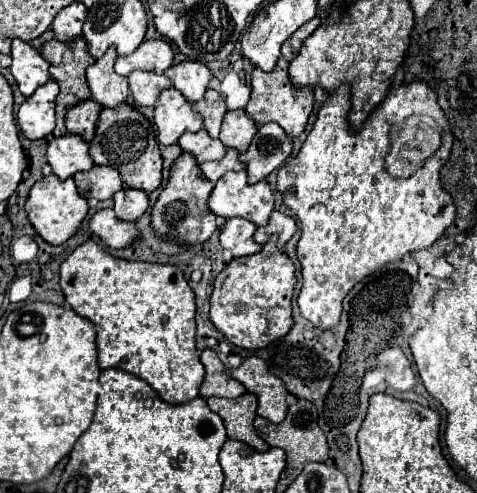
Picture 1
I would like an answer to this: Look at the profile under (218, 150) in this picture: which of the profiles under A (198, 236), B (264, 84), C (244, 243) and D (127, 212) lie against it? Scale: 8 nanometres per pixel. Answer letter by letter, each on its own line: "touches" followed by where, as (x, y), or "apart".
A: touches (193, 156)
B: apart
C: apart
D: apart

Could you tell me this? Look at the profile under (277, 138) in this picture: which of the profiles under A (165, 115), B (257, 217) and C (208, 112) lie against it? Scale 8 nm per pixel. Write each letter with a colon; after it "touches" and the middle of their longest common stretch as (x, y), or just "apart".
A: apart
B: touches (249, 181)
C: apart

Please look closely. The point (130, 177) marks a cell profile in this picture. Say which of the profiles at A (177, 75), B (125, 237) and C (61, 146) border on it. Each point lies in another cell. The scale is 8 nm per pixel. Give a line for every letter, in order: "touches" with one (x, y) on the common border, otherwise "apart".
A: apart
B: apart
C: touches (90, 154)

